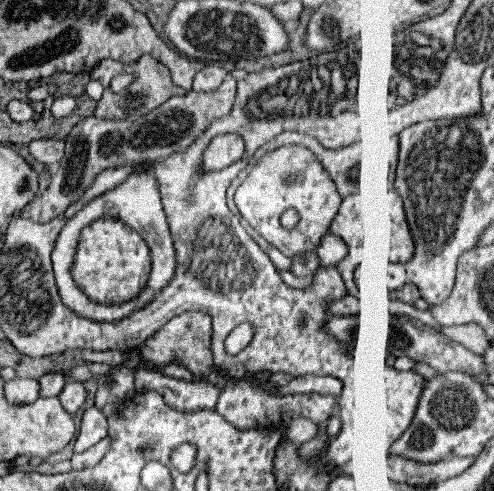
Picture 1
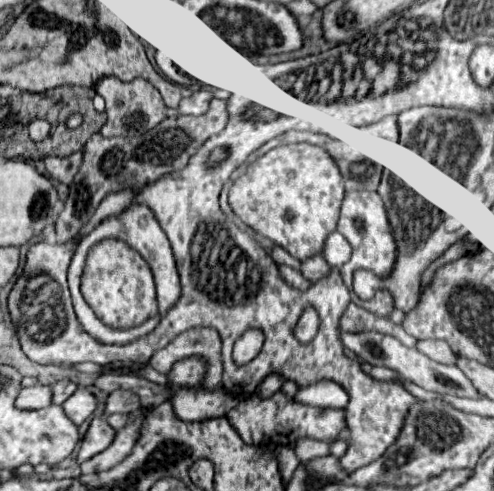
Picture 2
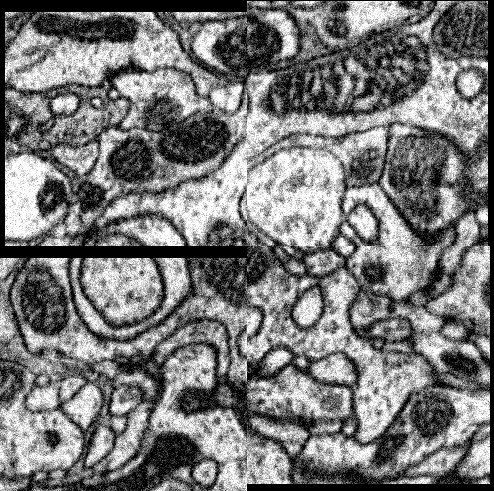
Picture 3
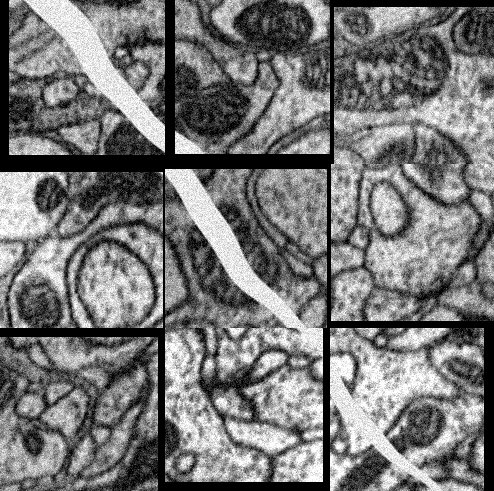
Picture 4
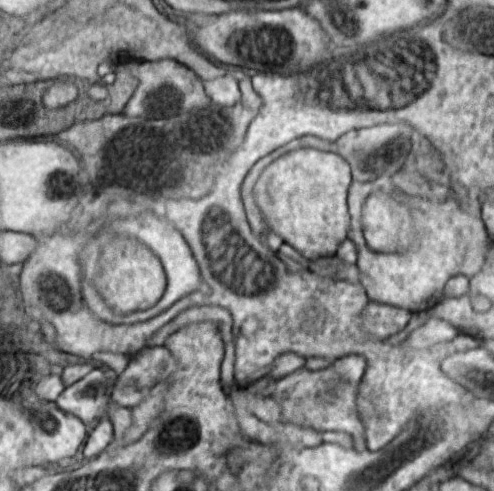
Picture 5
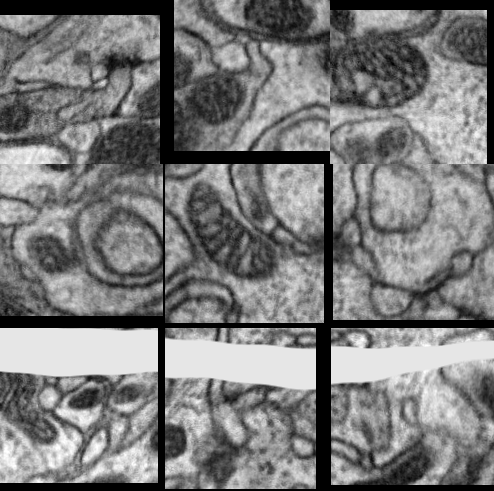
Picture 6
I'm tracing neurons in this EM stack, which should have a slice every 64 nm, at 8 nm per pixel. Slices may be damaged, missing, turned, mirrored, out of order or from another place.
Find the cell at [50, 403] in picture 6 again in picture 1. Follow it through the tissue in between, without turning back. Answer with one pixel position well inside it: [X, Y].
[17, 391]

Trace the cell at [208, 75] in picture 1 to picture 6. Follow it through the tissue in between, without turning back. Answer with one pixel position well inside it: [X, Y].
[232, 57]

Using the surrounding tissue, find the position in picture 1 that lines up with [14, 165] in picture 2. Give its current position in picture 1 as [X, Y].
[2, 146]

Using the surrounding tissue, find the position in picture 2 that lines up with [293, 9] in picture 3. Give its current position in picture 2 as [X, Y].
[300, 6]

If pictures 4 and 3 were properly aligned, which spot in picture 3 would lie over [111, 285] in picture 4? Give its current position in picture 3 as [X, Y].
[120, 283]

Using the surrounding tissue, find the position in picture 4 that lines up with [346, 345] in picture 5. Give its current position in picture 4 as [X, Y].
[340, 341]

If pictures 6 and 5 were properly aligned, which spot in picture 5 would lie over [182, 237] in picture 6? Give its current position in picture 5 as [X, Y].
[190, 261]

